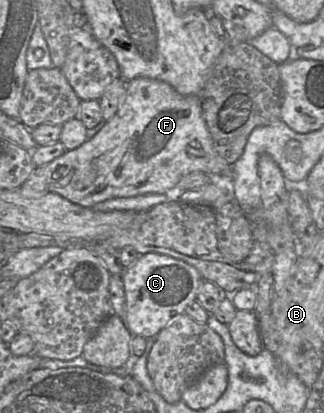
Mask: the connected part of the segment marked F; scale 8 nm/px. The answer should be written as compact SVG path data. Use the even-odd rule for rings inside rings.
M138 77L127 83L118 111L93 138L76 149L66 150L50 163L36 167L21 186L20 193L25 198L57 193L72 203L92 208L97 203L118 197L164 194L182 177L195 171L208 175L231 175L231 166L214 150L203 118L200 96L183 96L164 81Z

